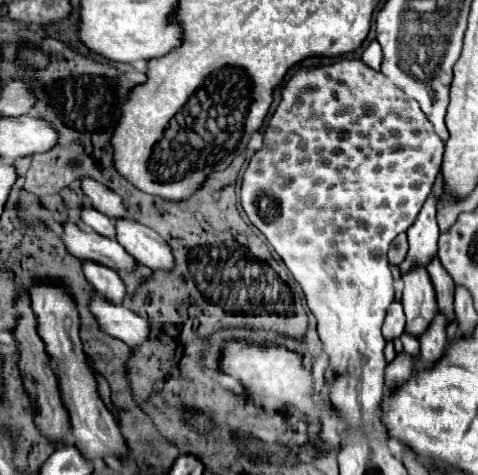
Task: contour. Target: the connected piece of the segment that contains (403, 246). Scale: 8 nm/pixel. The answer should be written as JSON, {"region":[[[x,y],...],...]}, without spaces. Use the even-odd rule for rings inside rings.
{"region":[[[399,234],[389,248],[389,264],[399,266],[399,262],[403,262],[403,258],[407,256],[407,236]]]}

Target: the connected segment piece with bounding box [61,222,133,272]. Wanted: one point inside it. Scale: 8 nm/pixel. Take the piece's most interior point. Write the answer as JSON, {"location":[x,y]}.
{"location":[85,244]}

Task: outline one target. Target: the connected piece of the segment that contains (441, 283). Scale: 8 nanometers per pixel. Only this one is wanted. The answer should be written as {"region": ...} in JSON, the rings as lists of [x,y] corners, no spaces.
{"region":[[[437,256],[431,260],[431,264],[427,264],[427,272],[429,272],[431,282],[435,286],[435,292],[437,292],[439,310],[443,310],[443,314],[447,314],[447,318],[453,320],[455,318],[455,314],[453,314],[453,290],[455,290],[455,282],[451,282],[449,274],[443,270],[443,264],[439,264]]]}

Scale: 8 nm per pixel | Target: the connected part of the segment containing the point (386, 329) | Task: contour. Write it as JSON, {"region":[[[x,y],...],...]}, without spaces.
{"region":[[[393,302],[387,310],[387,318],[383,322],[383,336],[385,340],[393,340],[397,336],[401,336],[401,332],[405,330],[405,314],[403,314],[403,306],[401,302]]]}

